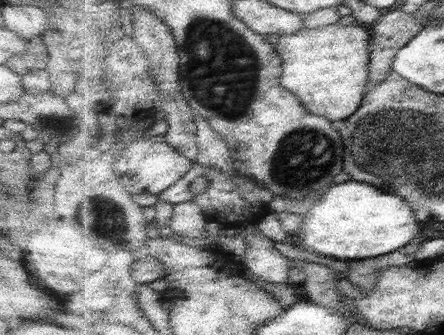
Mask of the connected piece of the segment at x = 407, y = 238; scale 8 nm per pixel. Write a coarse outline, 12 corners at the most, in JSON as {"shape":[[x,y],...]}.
{"shape":[[329,188],[299,247],[341,260],[391,254],[425,225],[397,194]]}

